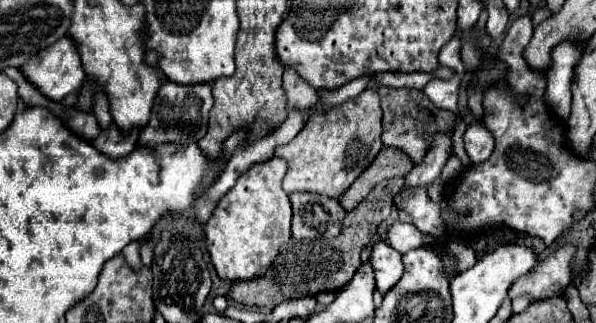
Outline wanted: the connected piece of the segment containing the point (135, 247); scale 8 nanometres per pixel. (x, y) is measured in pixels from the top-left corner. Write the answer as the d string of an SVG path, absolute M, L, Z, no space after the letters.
M129 243L129 245L123 249L123 255L125 255L127 263L129 263L133 269L139 269L139 267L141 267L141 257L139 257L139 243Z

